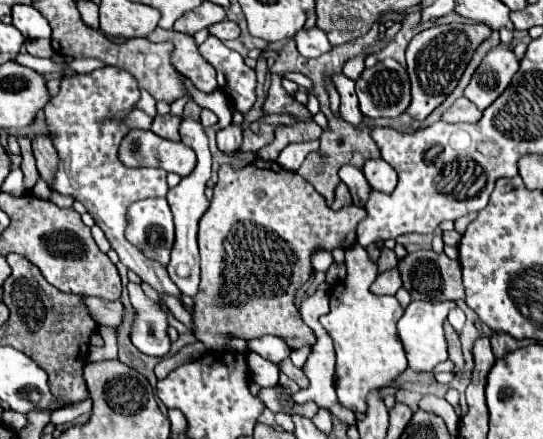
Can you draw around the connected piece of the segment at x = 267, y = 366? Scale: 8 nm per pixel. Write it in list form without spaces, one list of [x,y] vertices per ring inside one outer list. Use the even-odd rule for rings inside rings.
[[[249,352],[247,354],[247,366],[249,366],[251,380],[255,380],[259,386],[275,386],[277,384],[279,368],[275,362],[259,356],[257,352]]]

